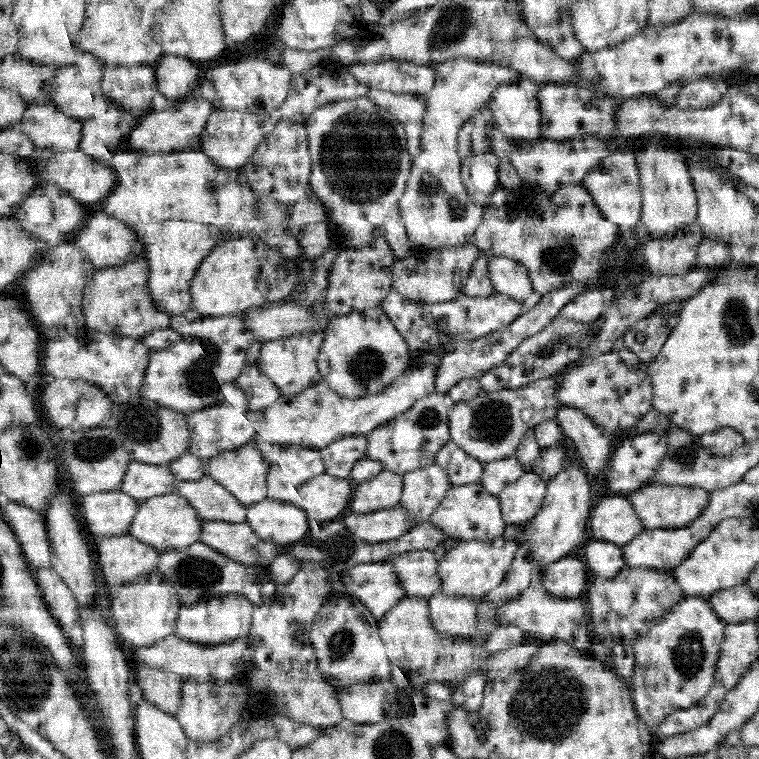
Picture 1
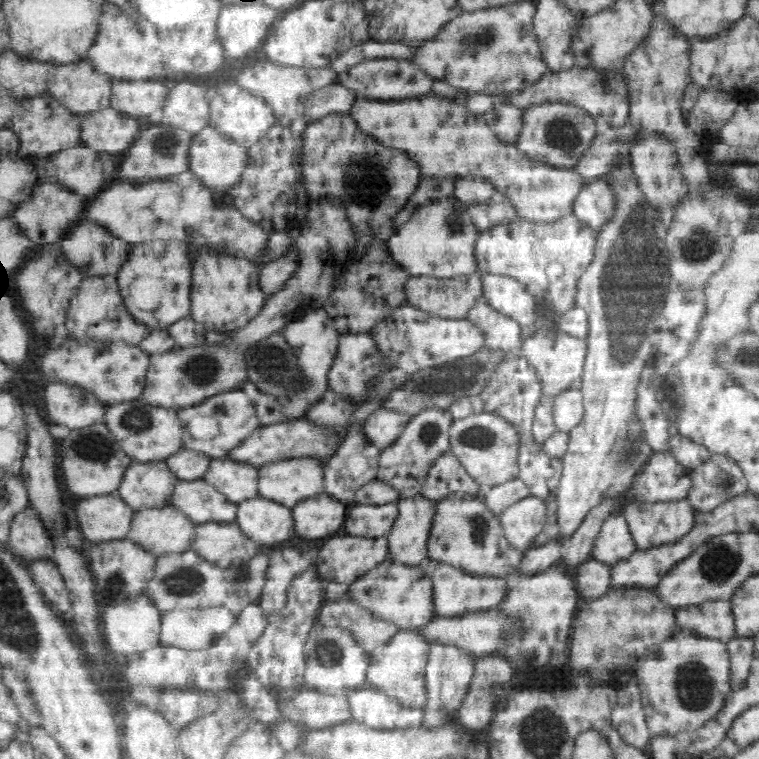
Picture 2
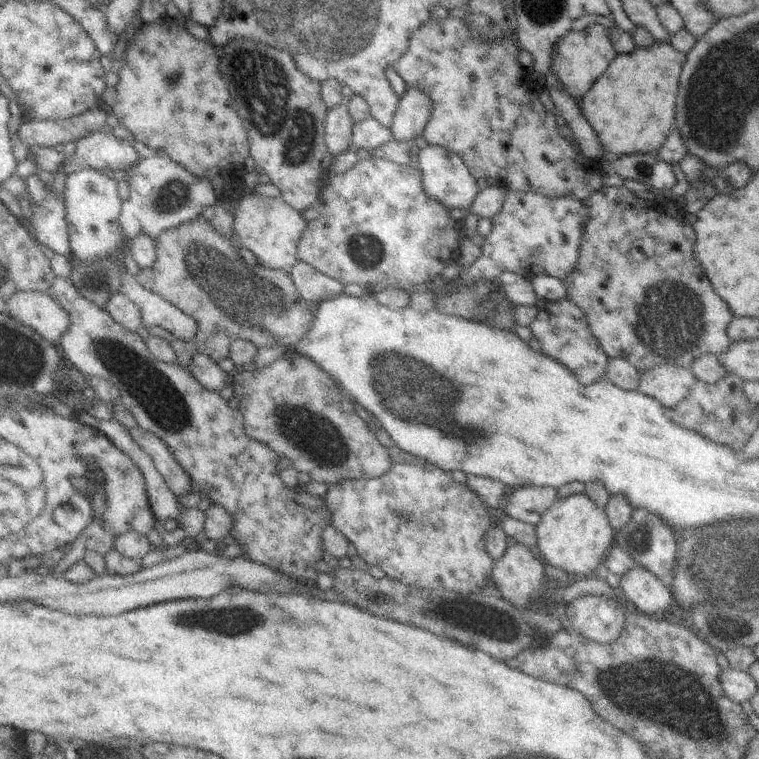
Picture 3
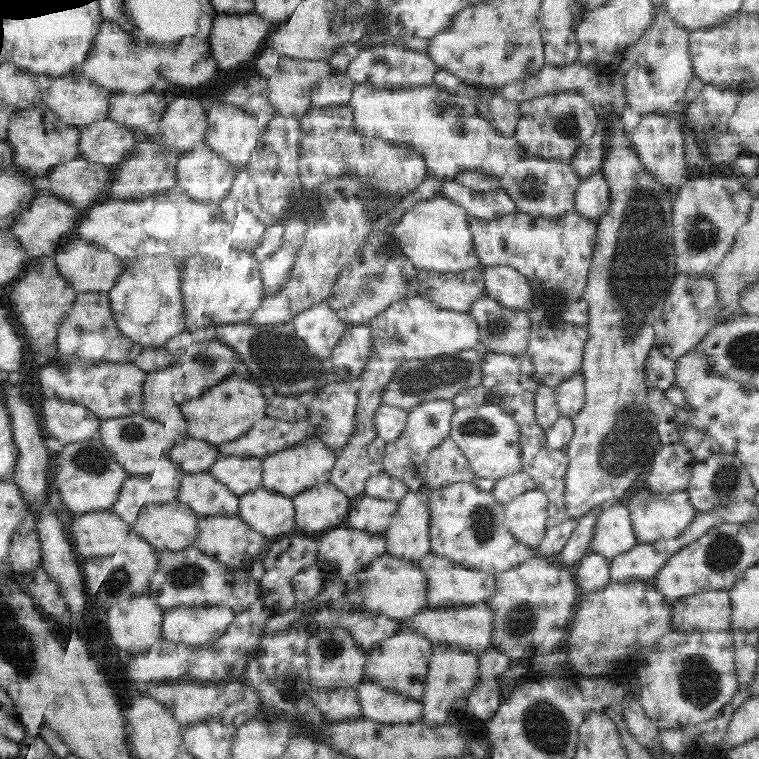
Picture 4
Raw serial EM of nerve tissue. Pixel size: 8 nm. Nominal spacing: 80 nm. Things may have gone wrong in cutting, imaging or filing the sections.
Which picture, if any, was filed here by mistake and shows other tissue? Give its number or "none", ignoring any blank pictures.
3

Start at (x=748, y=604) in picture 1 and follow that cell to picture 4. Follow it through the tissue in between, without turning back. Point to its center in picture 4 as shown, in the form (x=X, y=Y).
(x=709, y=611)

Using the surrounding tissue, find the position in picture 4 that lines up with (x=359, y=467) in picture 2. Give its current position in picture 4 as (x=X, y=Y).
(x=363, y=456)

